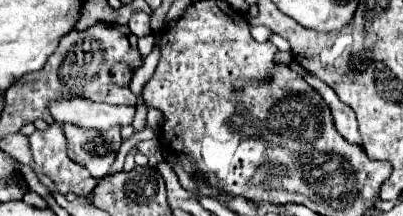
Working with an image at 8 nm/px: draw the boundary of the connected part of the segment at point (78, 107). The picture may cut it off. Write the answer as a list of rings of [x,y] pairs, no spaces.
[[[73,97],[73,99],[51,101],[49,113],[55,117],[55,121],[61,123],[75,123],[81,127],[105,131],[113,125],[131,125],[135,107],[107,105],[107,103],[89,101],[85,97]]]

